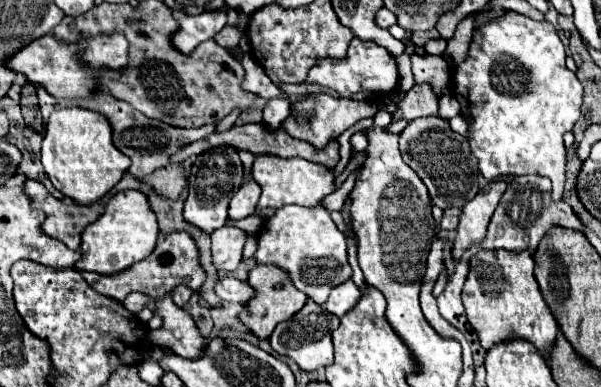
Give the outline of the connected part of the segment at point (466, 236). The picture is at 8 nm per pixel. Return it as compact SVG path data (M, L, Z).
M491 181L487 183L485 189L477 193L475 199L471 199L463 207L459 227L457 227L457 237L453 241L453 259L461 259L463 251L469 245L479 243L485 237L489 219L495 207L499 205L499 199L505 193L505 187L507 187L505 181Z

